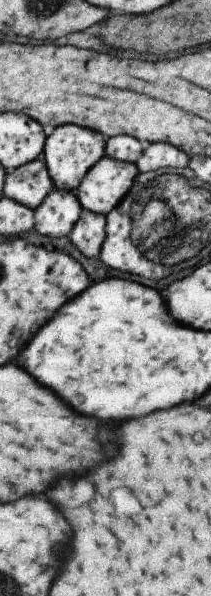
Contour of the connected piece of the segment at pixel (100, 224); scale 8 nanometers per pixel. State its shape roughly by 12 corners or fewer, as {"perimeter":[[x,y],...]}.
{"perimeter":[[82,208],[68,237],[86,257],[98,257],[105,216]]}

